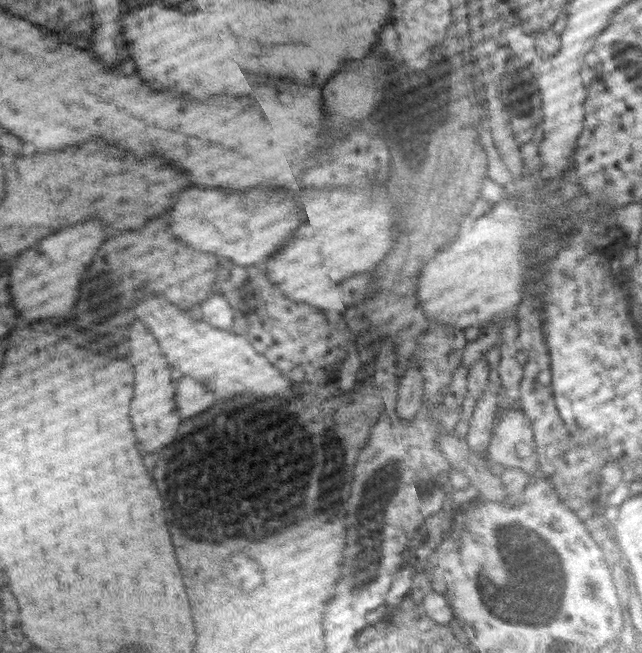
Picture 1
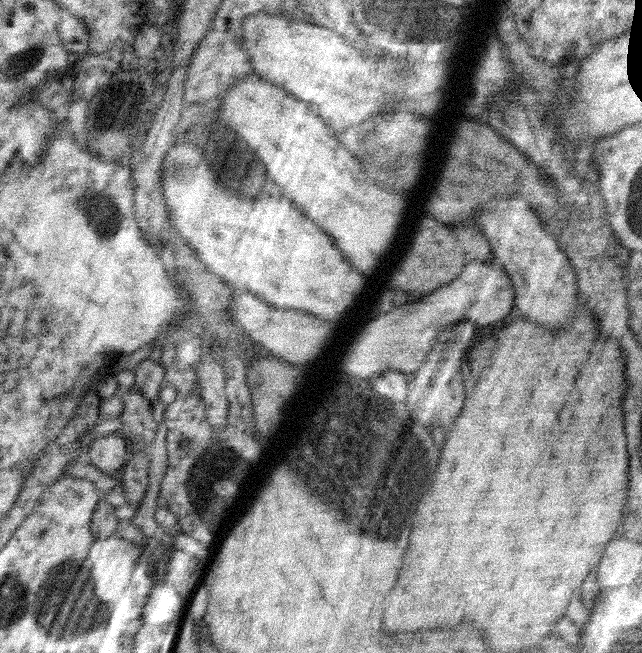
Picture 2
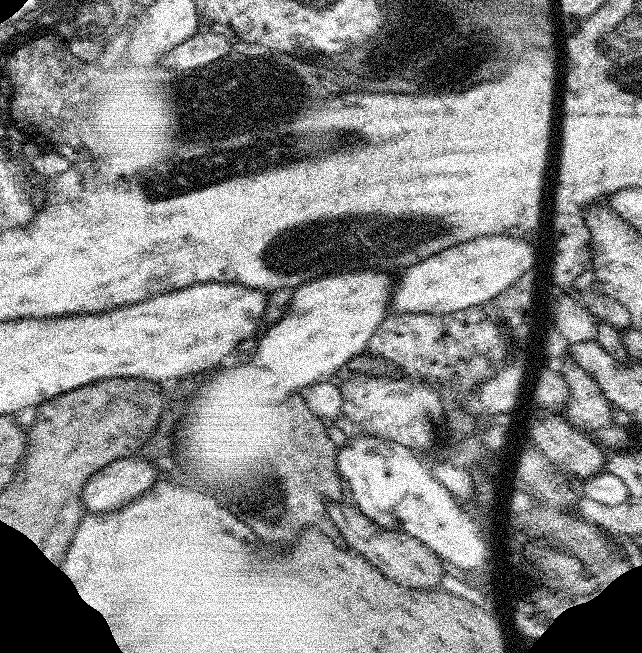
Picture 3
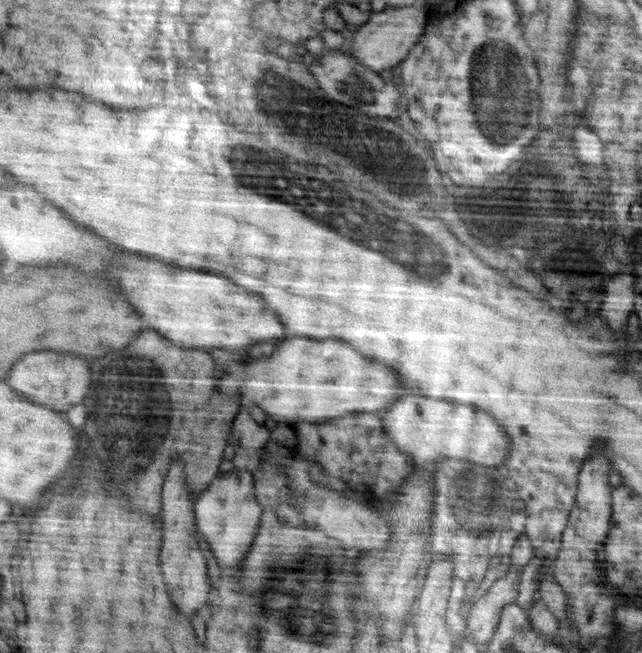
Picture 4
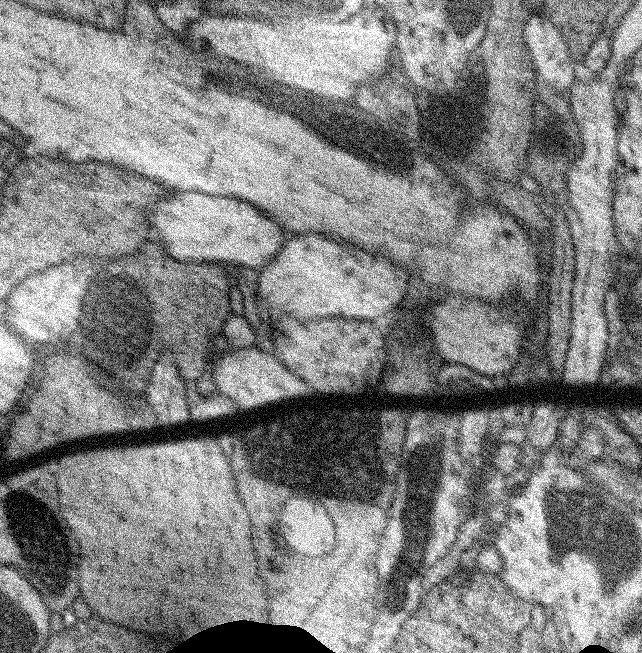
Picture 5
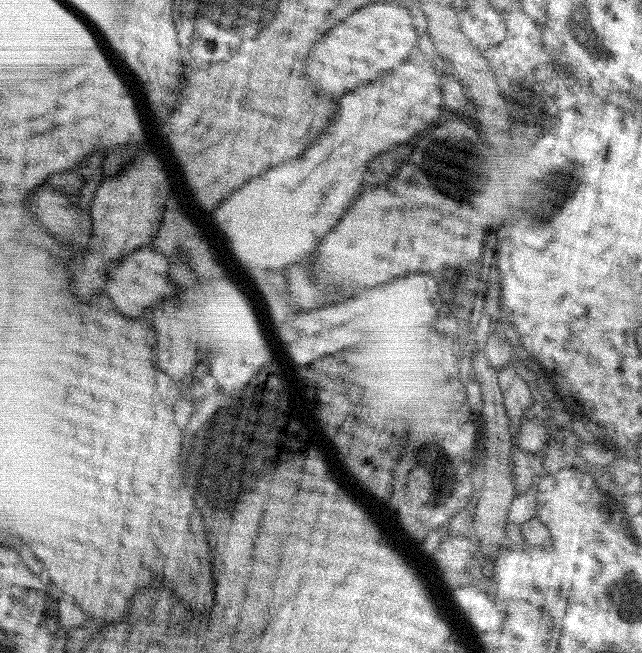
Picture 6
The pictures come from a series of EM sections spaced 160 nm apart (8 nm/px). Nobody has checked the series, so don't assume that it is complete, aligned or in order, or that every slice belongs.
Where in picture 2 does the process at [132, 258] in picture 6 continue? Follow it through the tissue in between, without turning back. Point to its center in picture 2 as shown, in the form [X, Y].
[397, 342]

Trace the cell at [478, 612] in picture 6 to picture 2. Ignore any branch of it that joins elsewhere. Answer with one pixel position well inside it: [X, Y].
[163, 605]

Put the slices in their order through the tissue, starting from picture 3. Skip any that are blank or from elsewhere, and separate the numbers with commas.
3, 4, 5, 1, 2, 6

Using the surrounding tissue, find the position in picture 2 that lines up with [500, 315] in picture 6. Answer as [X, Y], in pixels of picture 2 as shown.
[140, 319]

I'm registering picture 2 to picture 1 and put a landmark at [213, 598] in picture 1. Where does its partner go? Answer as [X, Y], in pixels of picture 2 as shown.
[360, 599]

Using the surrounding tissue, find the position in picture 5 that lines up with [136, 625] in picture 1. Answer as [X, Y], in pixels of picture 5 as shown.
[200, 576]

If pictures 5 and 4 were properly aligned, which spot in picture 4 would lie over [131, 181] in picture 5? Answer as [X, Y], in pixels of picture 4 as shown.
[157, 262]

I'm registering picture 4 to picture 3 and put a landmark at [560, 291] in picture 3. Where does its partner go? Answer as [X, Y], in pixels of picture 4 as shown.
[522, 540]

